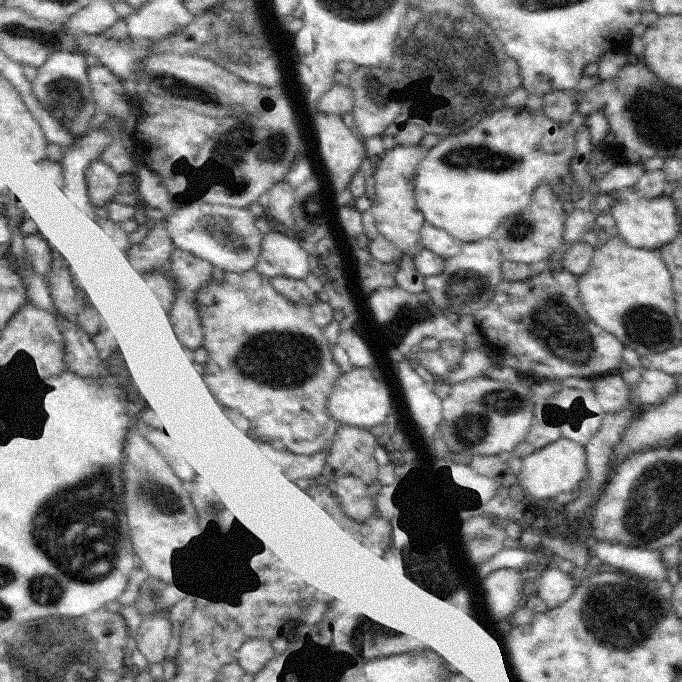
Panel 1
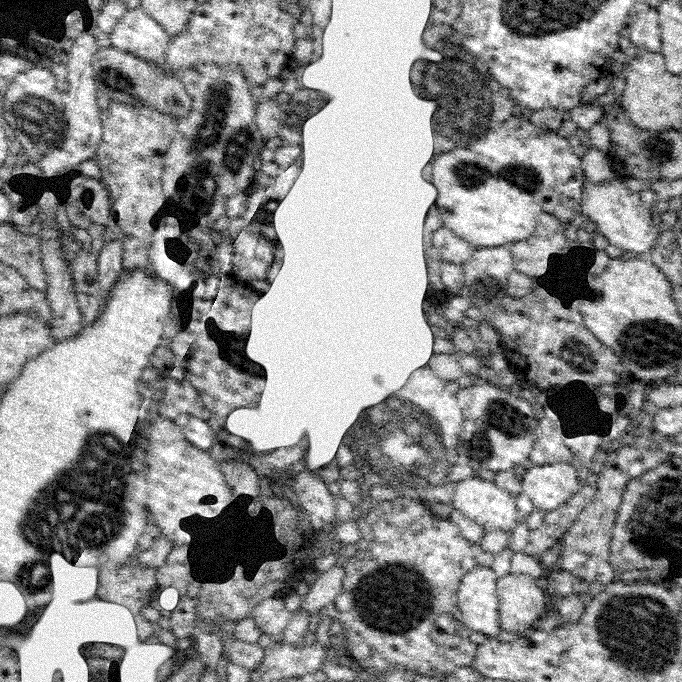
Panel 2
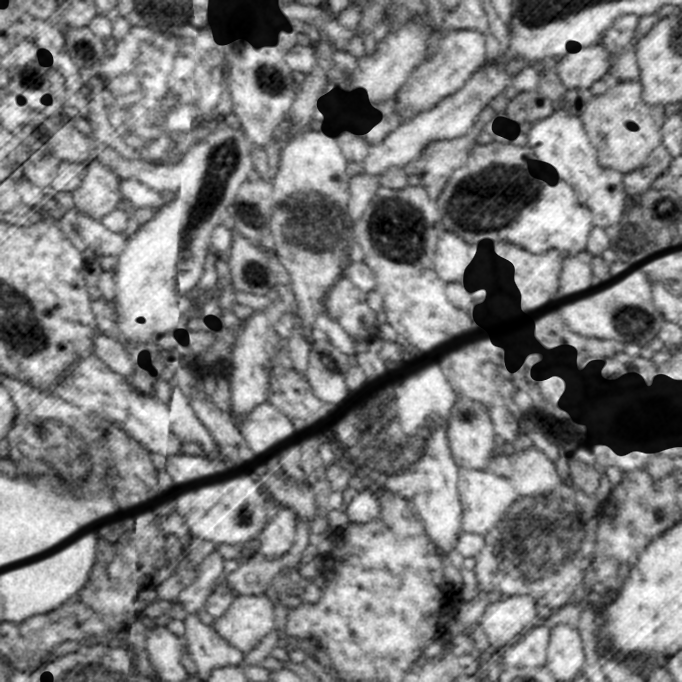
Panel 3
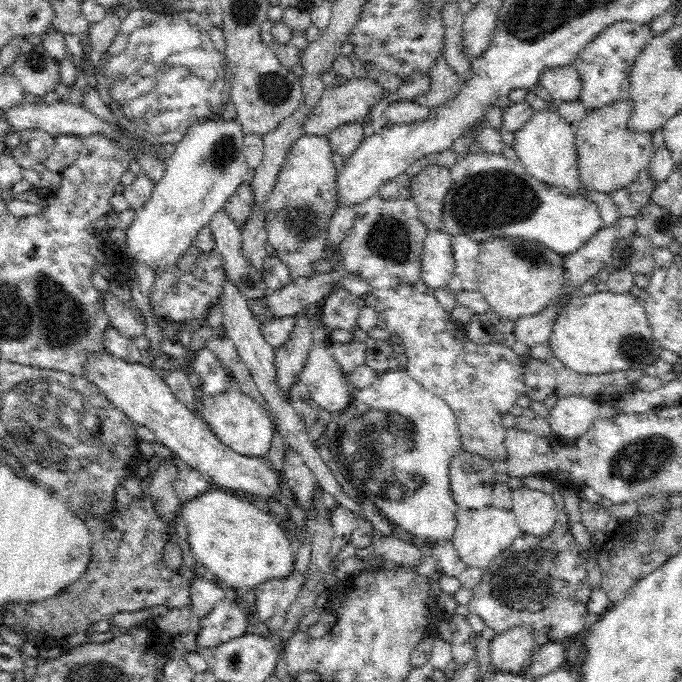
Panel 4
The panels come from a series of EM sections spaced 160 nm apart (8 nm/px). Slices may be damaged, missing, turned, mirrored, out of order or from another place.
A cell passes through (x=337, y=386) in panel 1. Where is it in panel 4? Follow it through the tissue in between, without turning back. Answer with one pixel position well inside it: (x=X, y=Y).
(x=236, y=420)

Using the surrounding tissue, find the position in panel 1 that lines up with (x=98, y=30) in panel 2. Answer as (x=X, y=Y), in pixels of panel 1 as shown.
(x=129, y=20)

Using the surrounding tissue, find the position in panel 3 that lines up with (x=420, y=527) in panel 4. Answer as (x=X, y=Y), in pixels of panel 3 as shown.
(x=414, y=493)

